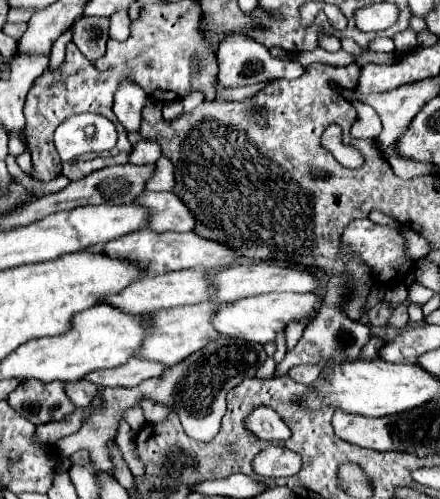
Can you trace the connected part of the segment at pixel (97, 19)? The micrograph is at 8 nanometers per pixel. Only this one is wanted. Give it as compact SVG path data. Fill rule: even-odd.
M83 16L73 24L75 46L81 50L81 54L87 60L97 60L103 56L109 36L103 30L89 32L89 28L109 28L109 18L107 16L91 16L91 18Z

